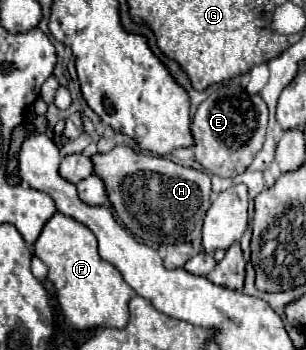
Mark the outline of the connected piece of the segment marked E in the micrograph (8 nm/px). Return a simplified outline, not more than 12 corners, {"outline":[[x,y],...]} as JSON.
{"outline":[[221,85],[197,109],[195,159],[241,175],[261,151],[267,105]]}

